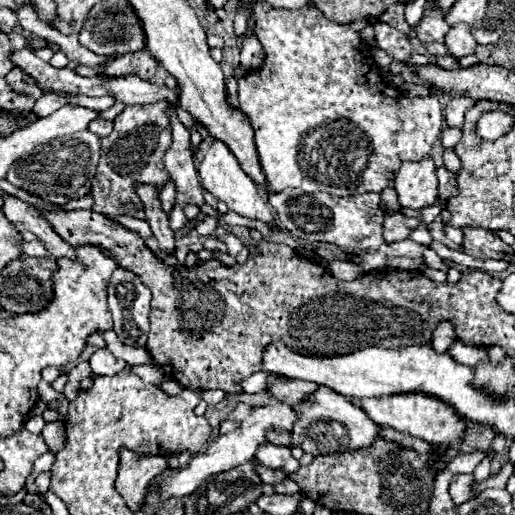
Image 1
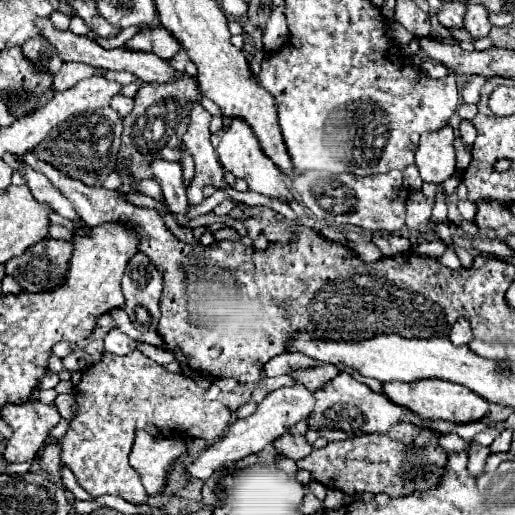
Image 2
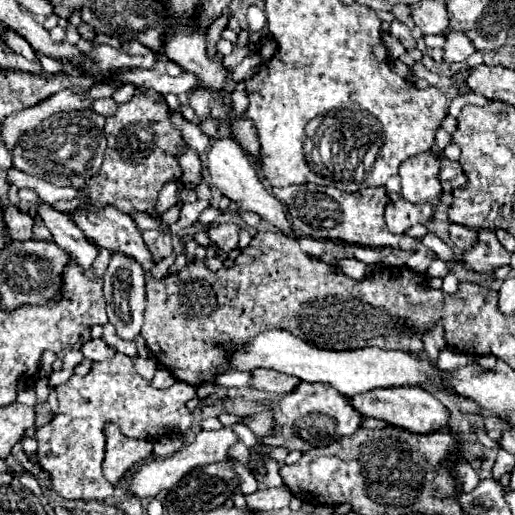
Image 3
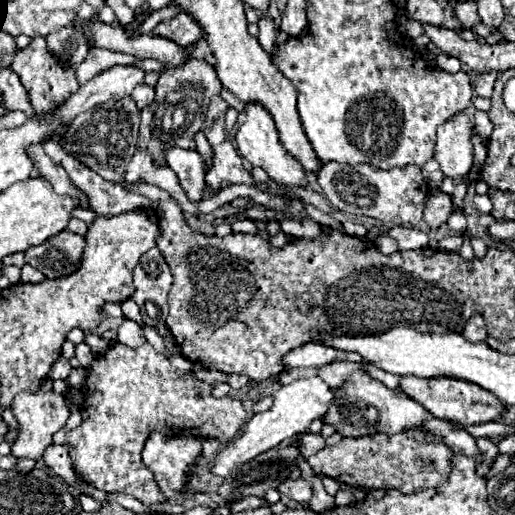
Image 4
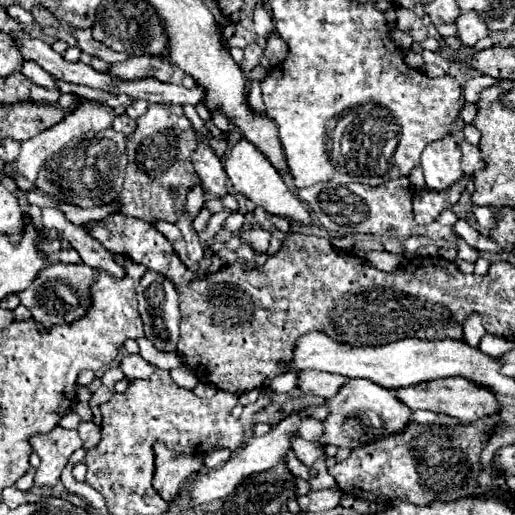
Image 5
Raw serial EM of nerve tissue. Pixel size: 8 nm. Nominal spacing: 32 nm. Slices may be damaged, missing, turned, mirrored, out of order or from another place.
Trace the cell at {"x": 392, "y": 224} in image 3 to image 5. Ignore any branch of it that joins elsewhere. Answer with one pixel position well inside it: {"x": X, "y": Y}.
{"x": 427, "y": 205}

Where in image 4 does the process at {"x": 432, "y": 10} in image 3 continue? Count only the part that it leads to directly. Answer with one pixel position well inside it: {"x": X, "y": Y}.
{"x": 466, "y": 11}

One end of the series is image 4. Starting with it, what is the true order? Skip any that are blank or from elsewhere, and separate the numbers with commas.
4, 2, 1, 5, 3

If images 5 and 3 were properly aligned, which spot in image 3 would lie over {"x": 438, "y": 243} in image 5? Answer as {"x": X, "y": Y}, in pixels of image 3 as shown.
{"x": 409, "y": 254}

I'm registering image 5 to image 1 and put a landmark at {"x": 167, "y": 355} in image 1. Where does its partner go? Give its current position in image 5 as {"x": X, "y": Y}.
{"x": 197, "y": 358}

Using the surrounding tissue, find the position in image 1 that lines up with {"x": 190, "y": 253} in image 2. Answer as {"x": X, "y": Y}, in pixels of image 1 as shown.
{"x": 176, "y": 270}

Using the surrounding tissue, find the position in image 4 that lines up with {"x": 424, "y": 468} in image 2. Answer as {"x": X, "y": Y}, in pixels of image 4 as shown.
{"x": 434, "y": 468}

